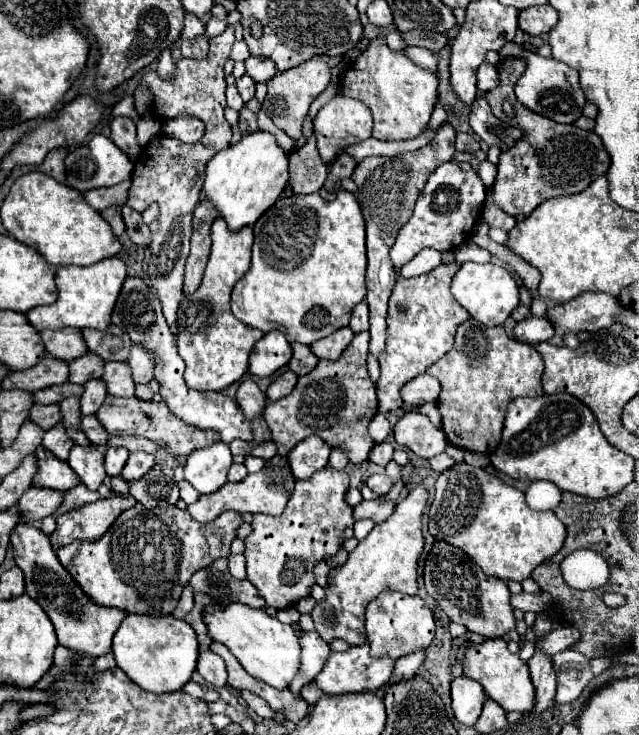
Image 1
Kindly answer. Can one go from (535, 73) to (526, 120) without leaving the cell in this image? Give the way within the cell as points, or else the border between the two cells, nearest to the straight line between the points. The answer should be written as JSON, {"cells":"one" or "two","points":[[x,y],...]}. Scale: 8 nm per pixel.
{"cells":"two","points":[[513,58],[519,58],[526,63],[526,71],[515,87],[515,95],[518,98],[518,102],[523,104],[528,110],[541,114],[554,122]]}

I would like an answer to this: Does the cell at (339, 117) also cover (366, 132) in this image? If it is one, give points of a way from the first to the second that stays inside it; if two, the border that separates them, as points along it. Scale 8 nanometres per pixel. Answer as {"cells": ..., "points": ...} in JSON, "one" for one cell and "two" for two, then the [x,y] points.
{"cells":"one","points":[[349,121]]}

